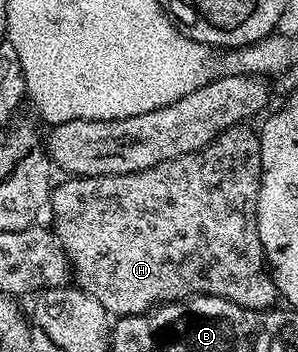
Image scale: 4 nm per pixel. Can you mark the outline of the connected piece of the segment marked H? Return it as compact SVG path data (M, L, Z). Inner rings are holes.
M241 124L239 126L232 126L228 130L224 130L218 135L211 144L204 150L199 150L197 154L187 154L181 158L175 158L169 162L163 162L162 164L154 164L150 168L146 168L142 172L130 172L129 174L119 174L118 176L106 176L105 178L78 178L75 176L69 177L68 182L64 182L55 187L50 195L50 214L52 210L52 222L54 227L54 233L56 240L64 250L64 257L68 260L70 267L71 277L74 279L75 285L79 289L84 290L90 296L94 296L94 300L98 300L98 304L102 304L102 308L108 310L109 315L116 318L125 318L131 314L144 314L147 310L153 310L155 306L161 305L166 302L178 302L181 300L187 300L190 298L197 298L200 294L206 296L214 296L215 298L225 298L230 300L234 304L238 304L242 308L247 310L270 310L277 305L278 291L276 288L276 282L272 279L272 271L268 268L268 260L264 257L264 249L262 248L262 240L258 236L258 224L256 223L256 205L258 204L258 196L260 195L260 177L262 176L262 152L260 151L260 136L255 129L251 130L251 125Z

